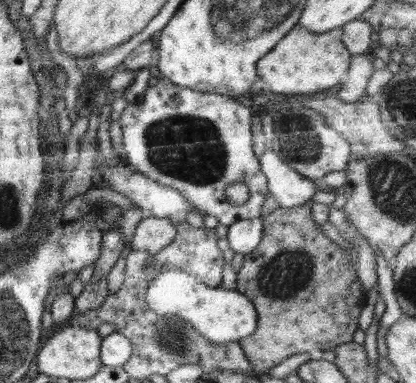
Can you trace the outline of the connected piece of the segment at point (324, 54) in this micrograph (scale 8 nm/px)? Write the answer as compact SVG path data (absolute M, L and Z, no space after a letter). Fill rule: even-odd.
M297 24L282 41L279 41L278 45L275 45L274 49L271 49L261 61L257 62L257 71L259 71L259 77L269 85L269 89L273 93L287 93L287 95L299 94L314 94L324 89L331 89L335 87L337 83L341 83L344 79L347 69L350 66L350 59L352 53L345 48L345 45L341 42L342 29L337 28L326 33L309 33L307 29L303 29L301 25Z

